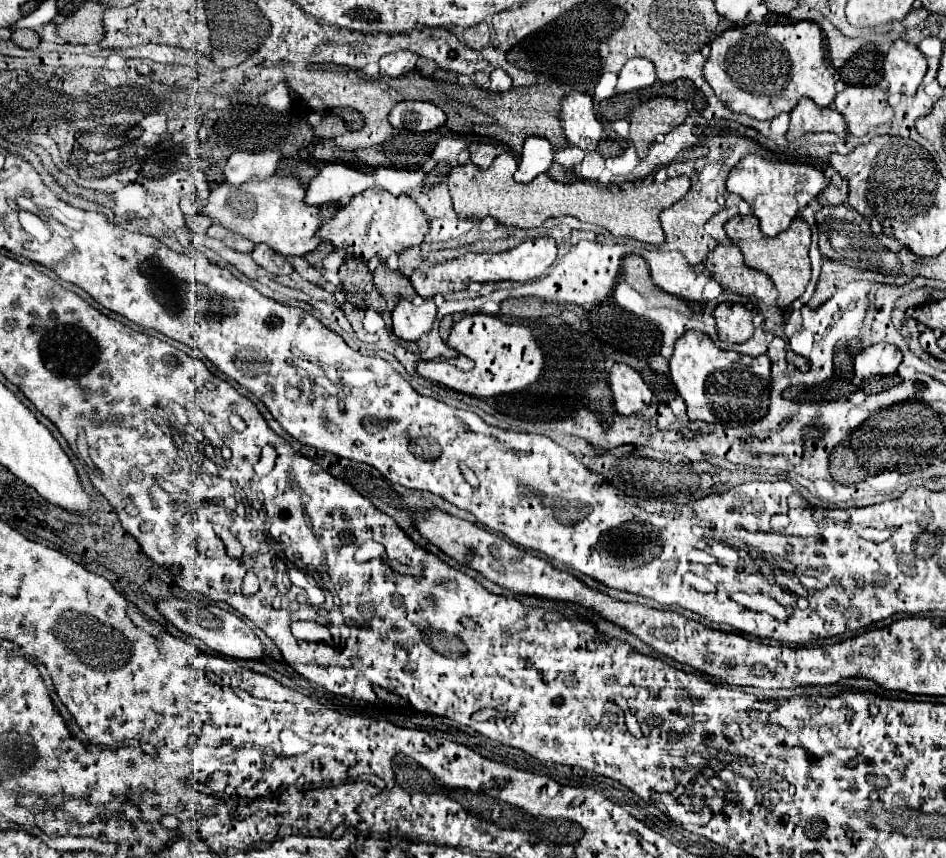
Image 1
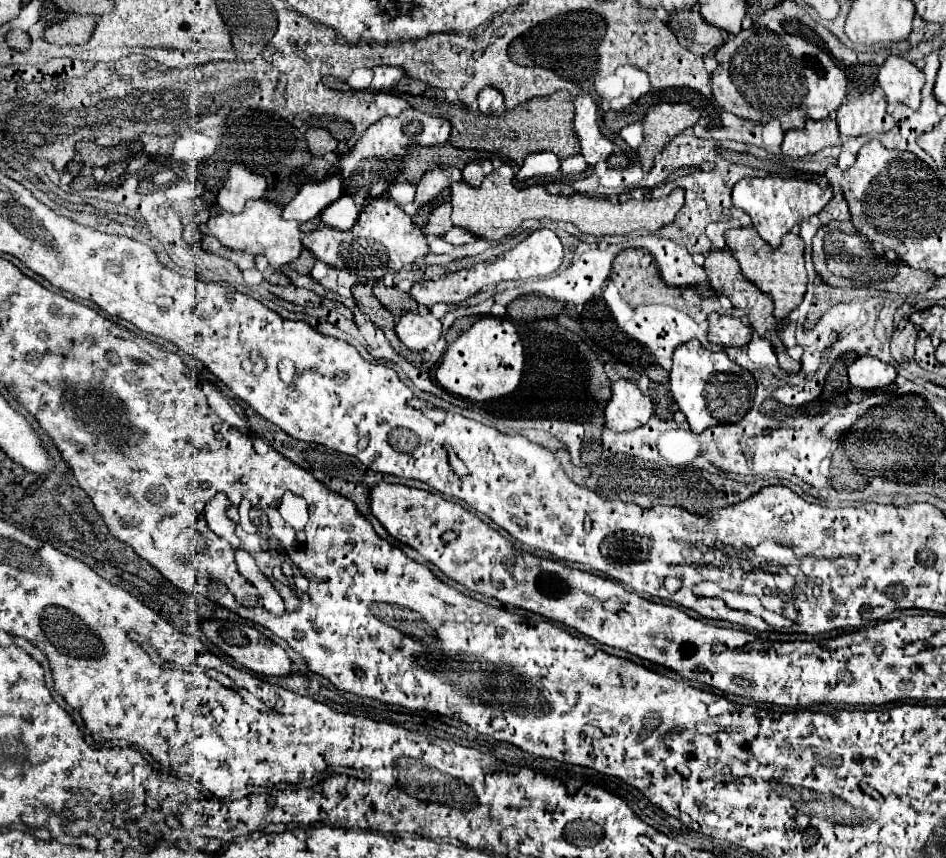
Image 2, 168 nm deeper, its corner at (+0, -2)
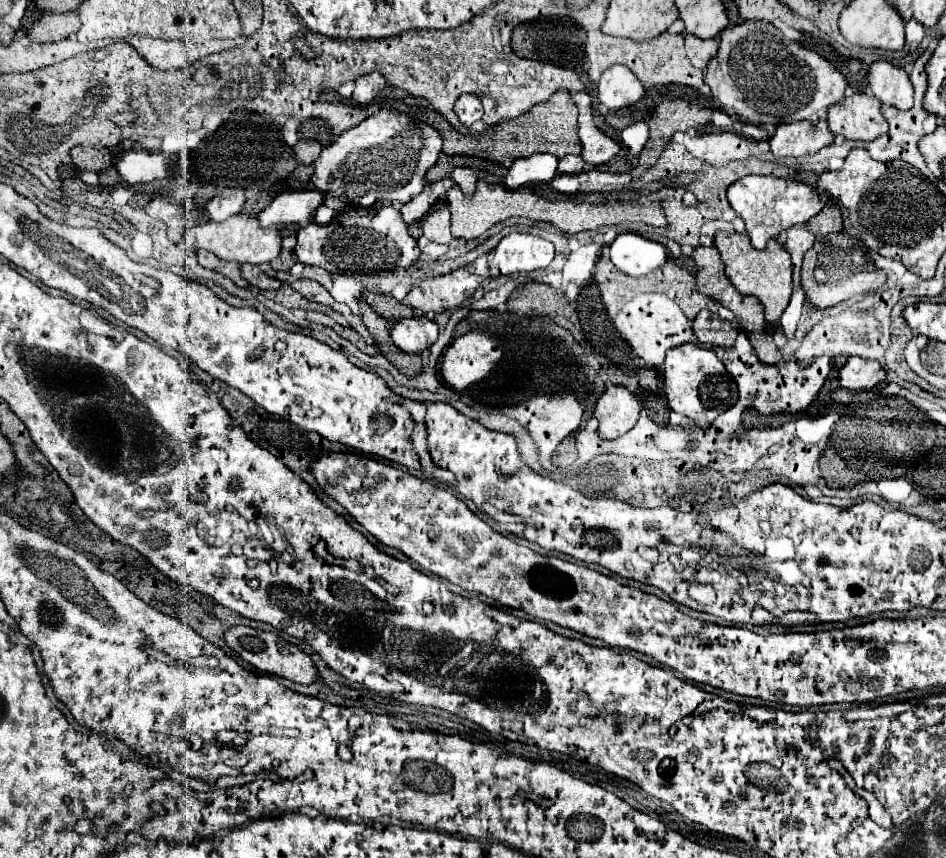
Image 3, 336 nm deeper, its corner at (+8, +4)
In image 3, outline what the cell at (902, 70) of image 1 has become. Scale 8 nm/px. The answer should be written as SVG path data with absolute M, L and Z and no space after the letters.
M875 61L869 67L867 81L869 81L869 87L873 89L873 95L881 103L895 105L899 109L913 107L913 85L905 69L895 67L887 61Z

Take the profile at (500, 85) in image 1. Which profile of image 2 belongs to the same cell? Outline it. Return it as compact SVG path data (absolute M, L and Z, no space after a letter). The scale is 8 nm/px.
M485 87L477 95L477 103L479 103L479 111L483 115L495 115L503 107L503 95L499 91L495 91L493 87Z

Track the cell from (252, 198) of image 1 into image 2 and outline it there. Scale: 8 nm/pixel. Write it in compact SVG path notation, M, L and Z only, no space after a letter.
M251 201L243 213L219 213L217 217L211 217L203 227L203 235L209 237L217 237L221 241L221 245L233 249L233 251L245 251L251 255L265 255L267 261L279 269L287 263L291 263L293 259L299 257L303 243L301 243L301 231L299 231L299 223L295 221L285 221L281 219L281 207L267 203L267 201Z

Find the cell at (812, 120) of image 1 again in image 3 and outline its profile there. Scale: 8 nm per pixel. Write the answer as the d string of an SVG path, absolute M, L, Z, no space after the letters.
M803 121L779 123L769 143L775 157L803 157L831 145L833 135L827 129L827 121L819 121L815 125Z

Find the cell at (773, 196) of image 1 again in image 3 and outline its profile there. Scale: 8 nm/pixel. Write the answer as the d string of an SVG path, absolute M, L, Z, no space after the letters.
M747 175L737 179L733 185L729 185L727 199L735 209L735 213L745 221L747 235L751 237L751 245L763 249L767 241L771 237L777 237L783 229L807 223L813 215L817 215L825 207L829 195L819 193L817 189L799 181L787 181L765 175Z

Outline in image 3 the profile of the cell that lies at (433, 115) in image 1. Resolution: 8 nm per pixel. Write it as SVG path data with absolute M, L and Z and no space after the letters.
M383 107L357 127L343 131L333 145L321 151L311 183L325 193L323 203L335 211L375 207L389 201L407 203L411 195L423 189L425 171L437 161L441 143L443 139L435 127Z

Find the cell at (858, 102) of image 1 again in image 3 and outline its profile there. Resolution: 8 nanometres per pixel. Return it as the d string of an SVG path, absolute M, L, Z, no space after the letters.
M856 92L841 103L829 107L829 131L847 139L873 141L887 131L887 121L881 113L881 101Z

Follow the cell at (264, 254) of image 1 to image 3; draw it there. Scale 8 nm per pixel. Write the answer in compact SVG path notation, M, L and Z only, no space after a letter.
M243 263L241 265L241 271L243 271L243 277L253 283L255 287L259 289L279 289L281 283L277 279L271 279L269 275L265 275L259 265L251 265L251 263Z

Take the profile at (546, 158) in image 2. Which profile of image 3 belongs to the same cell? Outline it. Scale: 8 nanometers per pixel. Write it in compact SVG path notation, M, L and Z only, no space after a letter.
M535 153L531 157L515 159L505 177L509 189L519 189L531 183L551 181L557 175L557 157L549 153Z

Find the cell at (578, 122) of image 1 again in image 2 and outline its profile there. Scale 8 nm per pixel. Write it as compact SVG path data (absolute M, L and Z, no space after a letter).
M581 93L573 99L575 105L575 133L581 141L581 155L587 165L597 165L599 161L607 161L613 153L613 143L605 139L597 125L597 103L591 95Z

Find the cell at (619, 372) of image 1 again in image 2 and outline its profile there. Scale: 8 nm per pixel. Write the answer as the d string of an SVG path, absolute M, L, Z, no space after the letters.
M619 379L613 383L613 397L605 407L605 425L617 433L633 431L649 421L653 403L631 381Z

